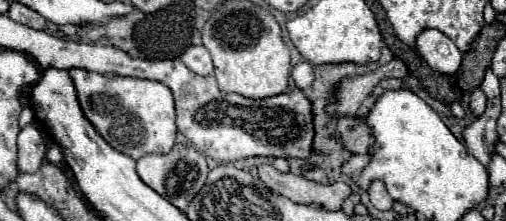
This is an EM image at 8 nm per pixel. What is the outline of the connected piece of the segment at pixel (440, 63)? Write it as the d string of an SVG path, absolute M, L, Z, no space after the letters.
M424 29L416 37L416 49L424 57L424 61L438 73L454 75L460 67L462 53L454 45L454 41L438 29Z

